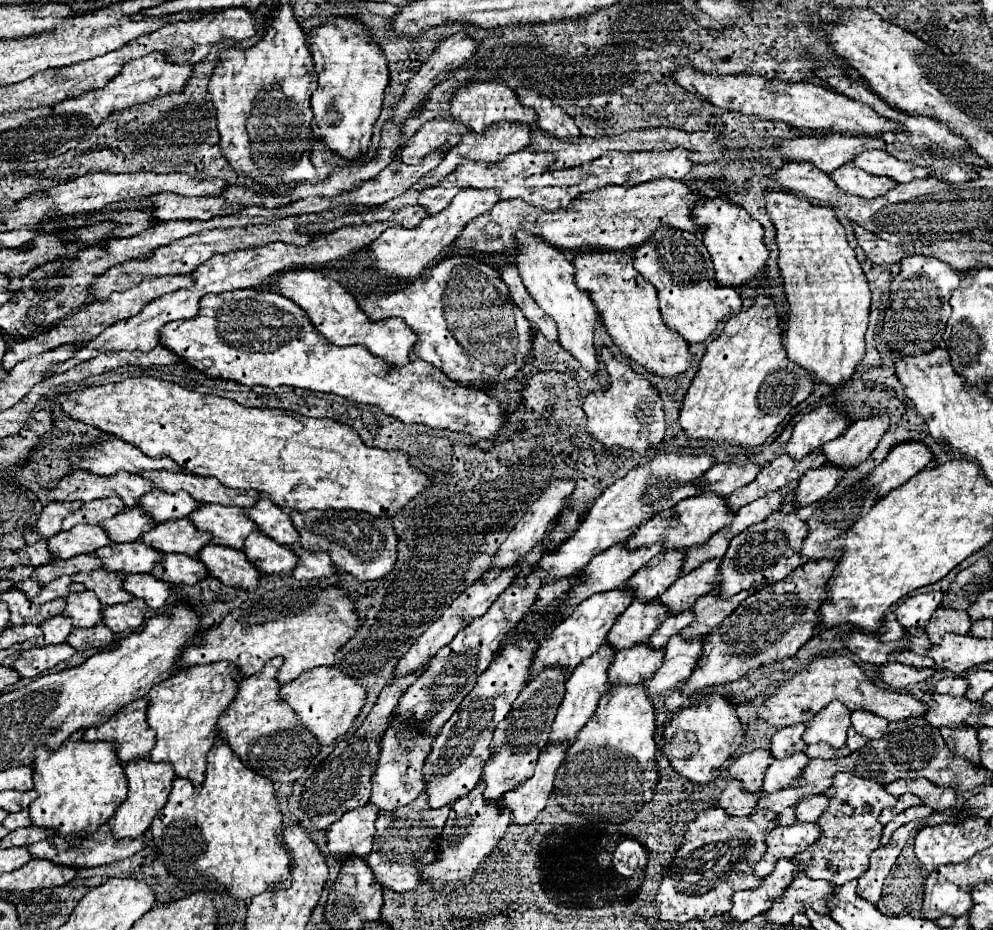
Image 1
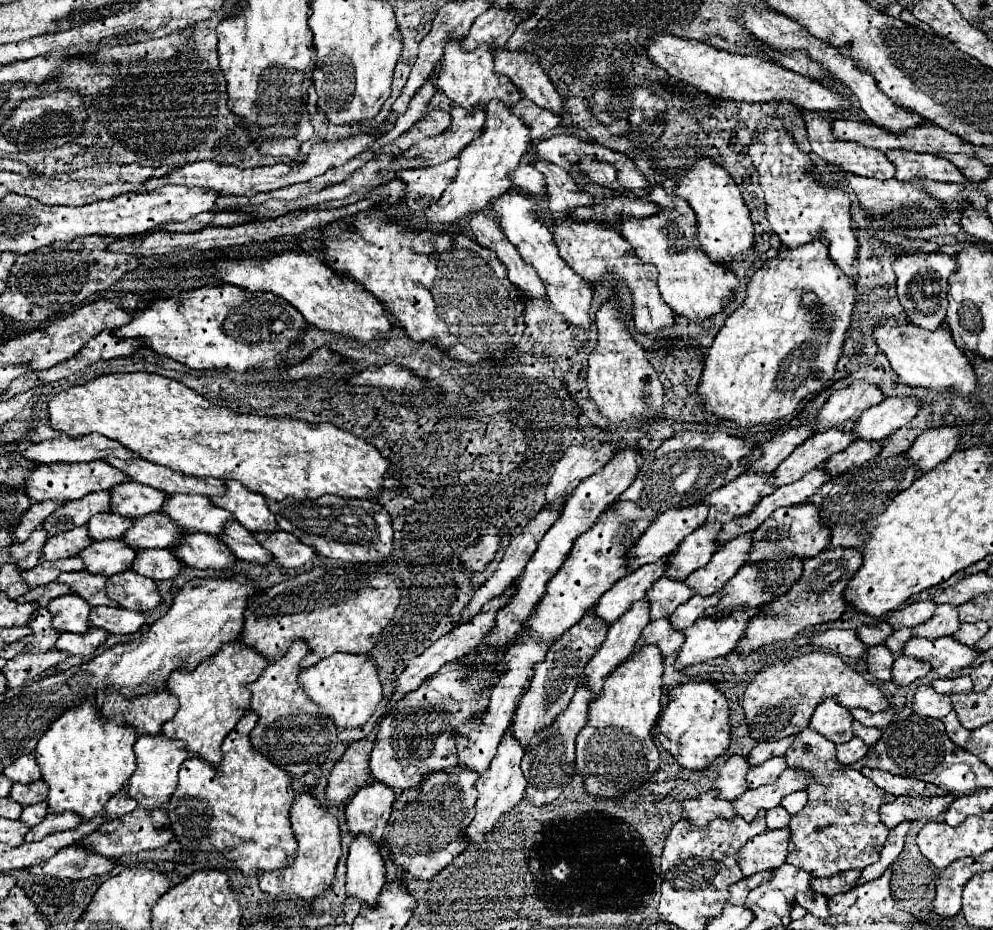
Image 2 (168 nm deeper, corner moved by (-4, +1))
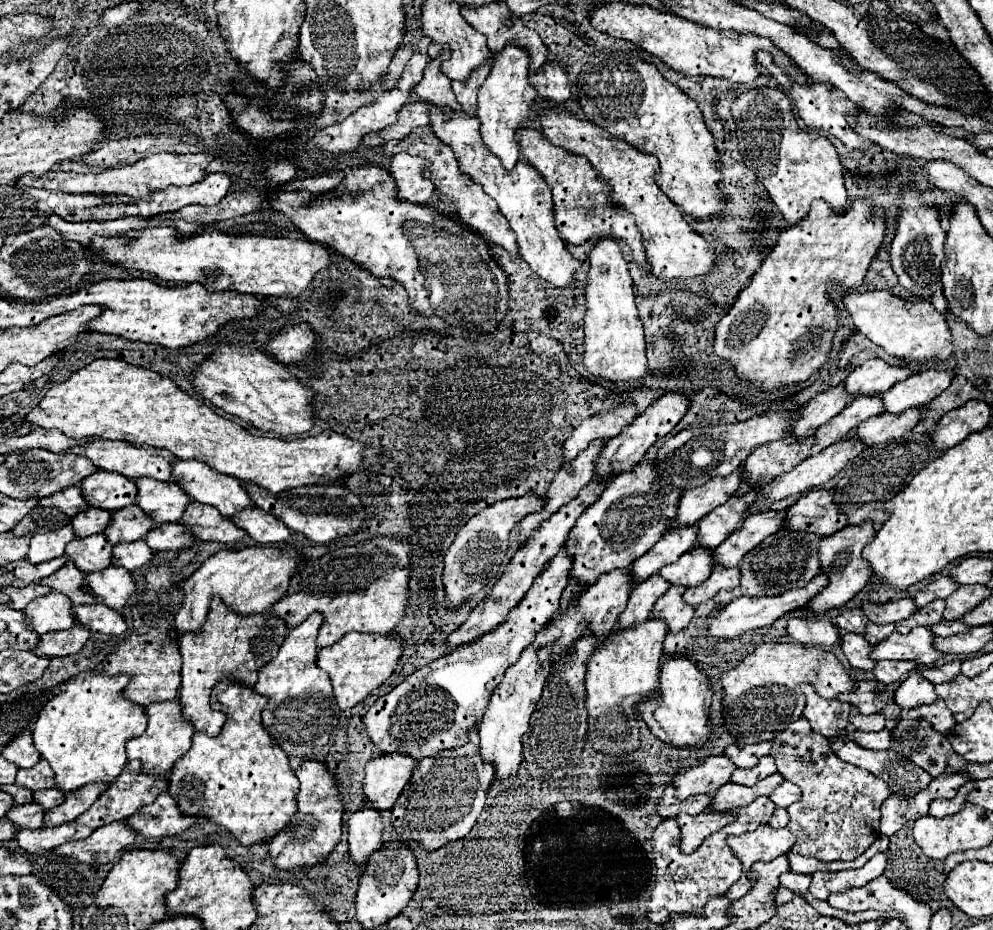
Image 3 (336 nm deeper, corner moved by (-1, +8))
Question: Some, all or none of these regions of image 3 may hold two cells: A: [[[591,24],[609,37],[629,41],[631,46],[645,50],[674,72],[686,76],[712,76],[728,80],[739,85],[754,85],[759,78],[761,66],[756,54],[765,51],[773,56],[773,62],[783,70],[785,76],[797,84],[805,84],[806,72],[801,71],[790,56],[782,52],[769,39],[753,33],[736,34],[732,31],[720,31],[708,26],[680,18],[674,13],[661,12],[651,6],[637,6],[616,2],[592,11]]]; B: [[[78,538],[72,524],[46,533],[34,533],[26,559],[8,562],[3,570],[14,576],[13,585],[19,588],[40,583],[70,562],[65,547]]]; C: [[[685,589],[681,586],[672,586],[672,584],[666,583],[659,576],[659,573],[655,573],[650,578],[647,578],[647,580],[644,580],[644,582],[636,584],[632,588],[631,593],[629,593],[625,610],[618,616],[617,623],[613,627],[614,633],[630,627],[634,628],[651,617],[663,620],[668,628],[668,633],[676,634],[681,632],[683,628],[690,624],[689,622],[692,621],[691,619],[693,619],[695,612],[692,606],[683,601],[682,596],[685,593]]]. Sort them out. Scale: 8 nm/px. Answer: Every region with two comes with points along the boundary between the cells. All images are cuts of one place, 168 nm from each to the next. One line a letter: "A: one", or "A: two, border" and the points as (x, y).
A: one
B: two, border (64, 555), (59, 555), (39, 563), (32, 563), (25, 559)
C: two, border (671, 584), (652, 605), (650, 613), (652, 616)

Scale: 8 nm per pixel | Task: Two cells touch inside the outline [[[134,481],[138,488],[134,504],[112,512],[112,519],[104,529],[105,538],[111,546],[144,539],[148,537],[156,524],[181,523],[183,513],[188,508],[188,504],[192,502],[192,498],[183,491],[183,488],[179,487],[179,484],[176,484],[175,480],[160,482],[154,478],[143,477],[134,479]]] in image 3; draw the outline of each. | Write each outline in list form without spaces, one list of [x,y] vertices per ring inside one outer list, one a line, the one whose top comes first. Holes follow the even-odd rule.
[[[154,478],[134,479],[138,494],[134,504],[141,507],[146,515],[153,517],[157,524],[181,523],[183,513],[192,502],[176,481],[160,482]]]
[[[133,504],[112,512],[112,519],[105,527],[104,534],[107,542],[111,546],[116,546],[148,537],[156,524],[153,517],[146,515],[137,504]]]

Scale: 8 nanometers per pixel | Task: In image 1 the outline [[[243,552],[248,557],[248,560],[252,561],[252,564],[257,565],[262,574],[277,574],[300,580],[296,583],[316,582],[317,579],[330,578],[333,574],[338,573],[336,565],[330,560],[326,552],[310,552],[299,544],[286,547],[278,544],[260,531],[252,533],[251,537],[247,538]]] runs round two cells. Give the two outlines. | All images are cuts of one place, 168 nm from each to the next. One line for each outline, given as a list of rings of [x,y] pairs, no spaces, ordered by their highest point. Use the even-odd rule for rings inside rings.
[[[260,531],[247,538],[243,552],[265,575],[290,577],[300,560],[299,553],[292,551],[291,547],[278,544]]]
[[[295,545],[291,546],[292,551],[296,551],[296,553],[299,553],[299,563],[296,566],[296,569],[294,573],[290,576],[290,578],[296,580],[296,583],[302,583],[302,582],[316,582],[317,579],[324,579],[324,578],[330,578],[333,574],[338,573],[338,569],[336,565],[330,560],[330,557],[328,557],[328,554],[326,552],[310,552],[308,550],[305,550],[302,548],[302,545]]]

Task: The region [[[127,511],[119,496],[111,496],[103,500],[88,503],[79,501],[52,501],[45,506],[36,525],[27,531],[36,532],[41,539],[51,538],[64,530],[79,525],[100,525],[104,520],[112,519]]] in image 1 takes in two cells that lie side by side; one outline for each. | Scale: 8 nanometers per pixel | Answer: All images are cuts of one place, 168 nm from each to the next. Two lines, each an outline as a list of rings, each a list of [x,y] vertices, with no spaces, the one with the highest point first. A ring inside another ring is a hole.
[[[111,496],[103,500],[94,500],[83,503],[83,506],[75,512],[68,514],[62,523],[62,529],[70,530],[79,525],[100,525],[104,520],[112,519],[127,511],[123,500],[119,496]]]
[[[52,501],[51,504],[43,508],[41,517],[36,521],[36,525],[28,530],[27,533],[36,532],[41,539],[51,538],[63,530],[62,523],[64,518],[71,512],[79,510],[82,506],[83,503],[79,501]]]

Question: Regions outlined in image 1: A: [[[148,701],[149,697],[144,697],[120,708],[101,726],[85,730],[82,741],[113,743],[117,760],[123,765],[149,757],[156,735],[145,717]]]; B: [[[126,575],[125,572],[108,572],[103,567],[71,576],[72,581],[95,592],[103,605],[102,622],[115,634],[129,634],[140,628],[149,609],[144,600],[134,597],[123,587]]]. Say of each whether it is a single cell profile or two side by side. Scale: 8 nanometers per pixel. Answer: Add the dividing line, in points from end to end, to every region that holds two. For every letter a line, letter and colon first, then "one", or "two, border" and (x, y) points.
A: one
B: two, border (135, 597), (124, 603), (115, 603), (103, 607)

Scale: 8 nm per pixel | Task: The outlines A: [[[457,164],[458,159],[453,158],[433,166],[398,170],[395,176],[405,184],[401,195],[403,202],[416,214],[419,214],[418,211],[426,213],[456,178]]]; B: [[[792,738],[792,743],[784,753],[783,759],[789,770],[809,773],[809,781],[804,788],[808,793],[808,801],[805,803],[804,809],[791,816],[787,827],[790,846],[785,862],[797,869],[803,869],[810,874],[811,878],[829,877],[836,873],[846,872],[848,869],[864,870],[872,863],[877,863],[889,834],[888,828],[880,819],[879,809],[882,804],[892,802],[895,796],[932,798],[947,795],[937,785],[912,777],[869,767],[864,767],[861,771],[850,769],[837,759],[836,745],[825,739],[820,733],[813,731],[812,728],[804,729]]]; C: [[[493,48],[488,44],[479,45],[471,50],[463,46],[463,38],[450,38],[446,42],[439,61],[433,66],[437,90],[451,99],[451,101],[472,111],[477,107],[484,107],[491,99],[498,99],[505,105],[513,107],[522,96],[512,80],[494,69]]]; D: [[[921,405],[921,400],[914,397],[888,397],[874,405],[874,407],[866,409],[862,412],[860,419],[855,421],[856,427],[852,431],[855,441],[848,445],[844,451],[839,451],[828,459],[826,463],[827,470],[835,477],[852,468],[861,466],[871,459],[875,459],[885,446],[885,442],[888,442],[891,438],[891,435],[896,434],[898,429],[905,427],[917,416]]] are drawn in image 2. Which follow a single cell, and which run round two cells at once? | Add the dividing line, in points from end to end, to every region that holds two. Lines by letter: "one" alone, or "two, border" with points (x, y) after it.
A: one
B: two, border (860, 772), (877, 786), (880, 786), (894, 796)
C: one
D: two, border (888, 438), (884, 437), (880, 440), (855, 439)

